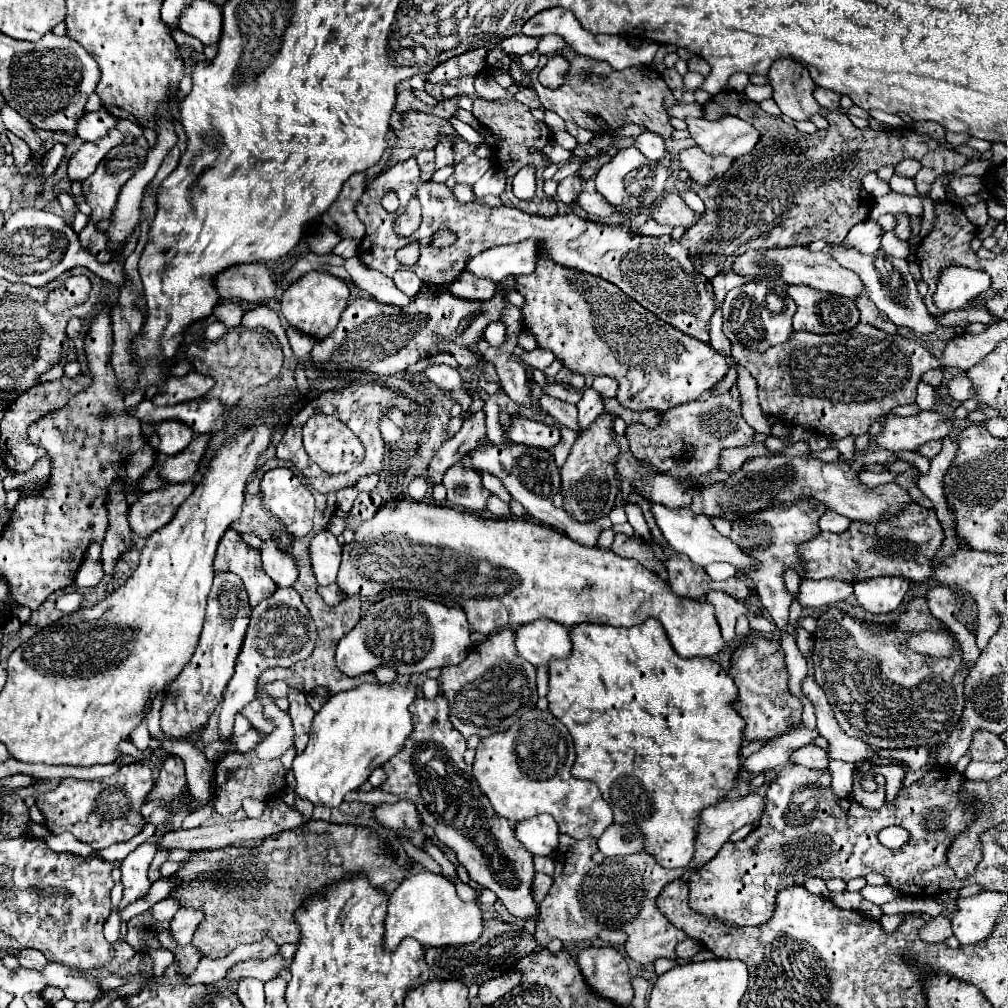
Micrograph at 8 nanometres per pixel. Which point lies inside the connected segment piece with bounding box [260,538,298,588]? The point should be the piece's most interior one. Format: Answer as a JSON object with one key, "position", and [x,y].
{"position":[281,568]}

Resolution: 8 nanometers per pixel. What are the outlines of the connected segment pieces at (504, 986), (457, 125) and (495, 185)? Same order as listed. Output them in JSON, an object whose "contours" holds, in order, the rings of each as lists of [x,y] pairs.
{"contours":[[[[510,972],[506,976],[498,976],[494,980],[488,980],[486,984],[480,984],[478,998],[482,1004],[492,1004],[506,992],[510,992],[516,984],[520,984],[520,976],[516,972]]],[[[450,118],[448,120],[450,124],[452,124],[452,128],[466,140],[466,142],[470,142],[470,144],[482,144],[484,140],[482,140],[482,134],[478,132],[478,130],[474,130],[470,124],[466,124],[466,122],[462,122],[462,120],[458,120],[458,118]]],[[[490,168],[476,184],[474,184],[474,194],[478,198],[484,198],[488,194],[500,196],[504,192],[504,184],[506,184],[506,176],[502,170],[498,168]]]]}

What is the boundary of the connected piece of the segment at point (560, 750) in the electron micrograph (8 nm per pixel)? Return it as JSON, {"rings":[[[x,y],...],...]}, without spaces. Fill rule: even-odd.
{"rings":[[[532,712],[532,720],[516,722],[502,734],[482,738],[474,758],[474,778],[494,812],[510,822],[522,822],[542,812],[554,816],[560,832],[582,840],[600,834],[612,822],[612,810],[602,800],[594,782],[578,780],[570,774],[574,764],[574,744],[566,726],[550,712]]]}

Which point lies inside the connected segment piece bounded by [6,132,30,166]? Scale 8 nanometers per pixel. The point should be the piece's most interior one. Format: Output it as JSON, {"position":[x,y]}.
{"position":[21,152]}

